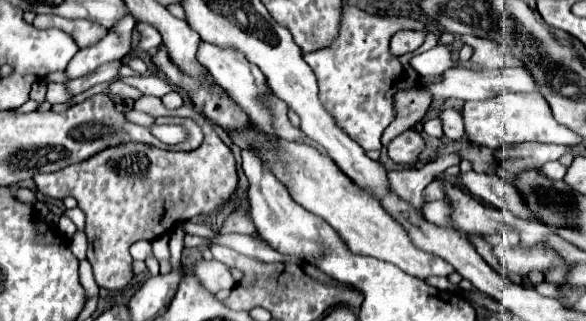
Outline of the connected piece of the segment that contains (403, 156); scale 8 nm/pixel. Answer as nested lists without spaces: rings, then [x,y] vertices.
[[[406,130],[388,144],[388,156],[394,164],[412,168],[418,162],[418,156],[424,148],[426,148],[426,140],[418,132]]]

